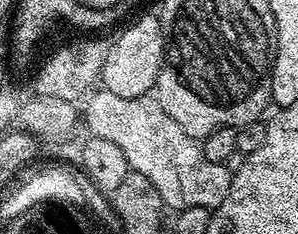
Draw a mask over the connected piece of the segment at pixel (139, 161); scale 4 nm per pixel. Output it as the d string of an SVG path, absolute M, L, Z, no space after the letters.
M99 88L91 92L85 98L84 103L86 103L84 121L86 117L86 125L90 128L89 136L108 139L109 142L116 143L131 170L144 175L144 179L148 179L148 183L152 183L152 187L160 191L160 199L167 210L177 211L188 207L204 207L213 211L220 203L224 203L230 190L231 170L226 165L212 163L212 159L204 159L201 144L195 138L189 137L184 127L180 127L180 123L176 123L176 119L172 119L172 115L168 115L164 107L160 107L157 96L147 95L136 99L124 99L120 95L112 95L112 91Z

